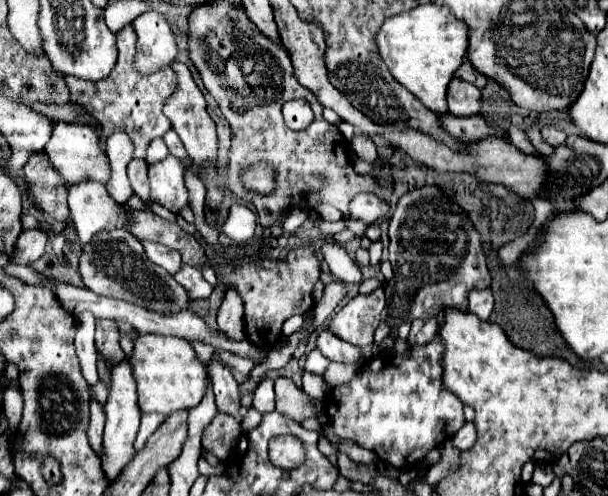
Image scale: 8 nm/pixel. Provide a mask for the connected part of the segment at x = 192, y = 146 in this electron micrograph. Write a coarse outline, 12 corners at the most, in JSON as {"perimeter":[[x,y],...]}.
{"perimeter":[[187,65],[163,113],[201,171],[217,159],[217,131]]}

